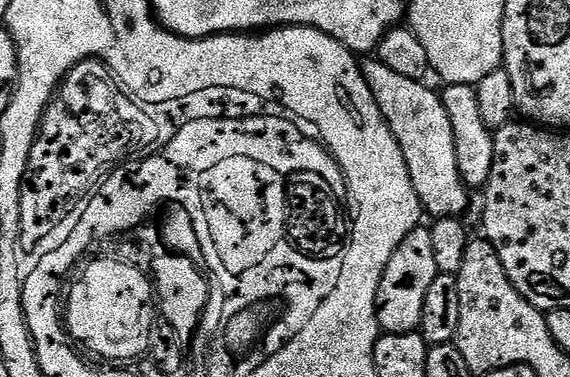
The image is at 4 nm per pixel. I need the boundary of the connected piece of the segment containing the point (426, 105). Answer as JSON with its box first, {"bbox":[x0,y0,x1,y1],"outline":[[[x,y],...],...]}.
{"bbox":[362,60,469,219],"outline":[[[379,60],[365,61],[362,69],[364,79],[374,92],[374,104],[382,112],[394,140],[398,140],[398,148],[402,148],[402,156],[406,160],[406,168],[410,172],[410,180],[414,184],[414,192],[418,192],[418,200],[425,211],[432,213],[433,219],[460,218],[463,210],[468,206],[469,187],[464,185],[460,169],[458,168],[458,152],[454,144],[454,132],[450,128],[450,115],[444,107],[444,99],[439,93],[436,94],[424,80],[410,80],[410,76],[402,76],[394,72],[386,63]]]}

